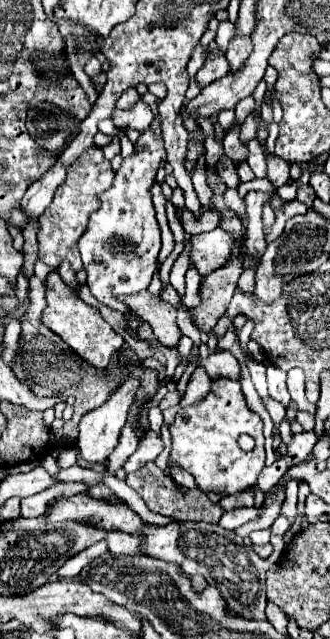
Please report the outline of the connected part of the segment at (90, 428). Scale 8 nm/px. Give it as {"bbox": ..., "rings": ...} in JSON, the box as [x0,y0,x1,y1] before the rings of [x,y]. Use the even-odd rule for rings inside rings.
{"bbox":[77,379,139,463],"rings":[[[127,379],[119,389],[117,393],[113,393],[113,397],[103,403],[101,407],[89,411],[87,415],[83,415],[83,419],[79,421],[79,439],[77,439],[77,447],[79,447],[79,453],[81,457],[87,461],[87,463],[105,463],[107,457],[113,453],[113,449],[117,447],[119,443],[119,437],[121,437],[121,429],[127,421],[127,411],[133,403],[133,397],[135,397],[135,391],[139,387],[139,379]]]}

